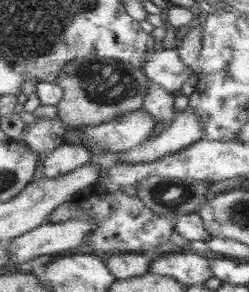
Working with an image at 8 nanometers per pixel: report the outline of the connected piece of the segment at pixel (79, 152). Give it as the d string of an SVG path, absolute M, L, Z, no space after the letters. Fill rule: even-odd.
M64 143L42 158L40 173L41 175L56 178L85 166L92 159L93 155L90 148Z

